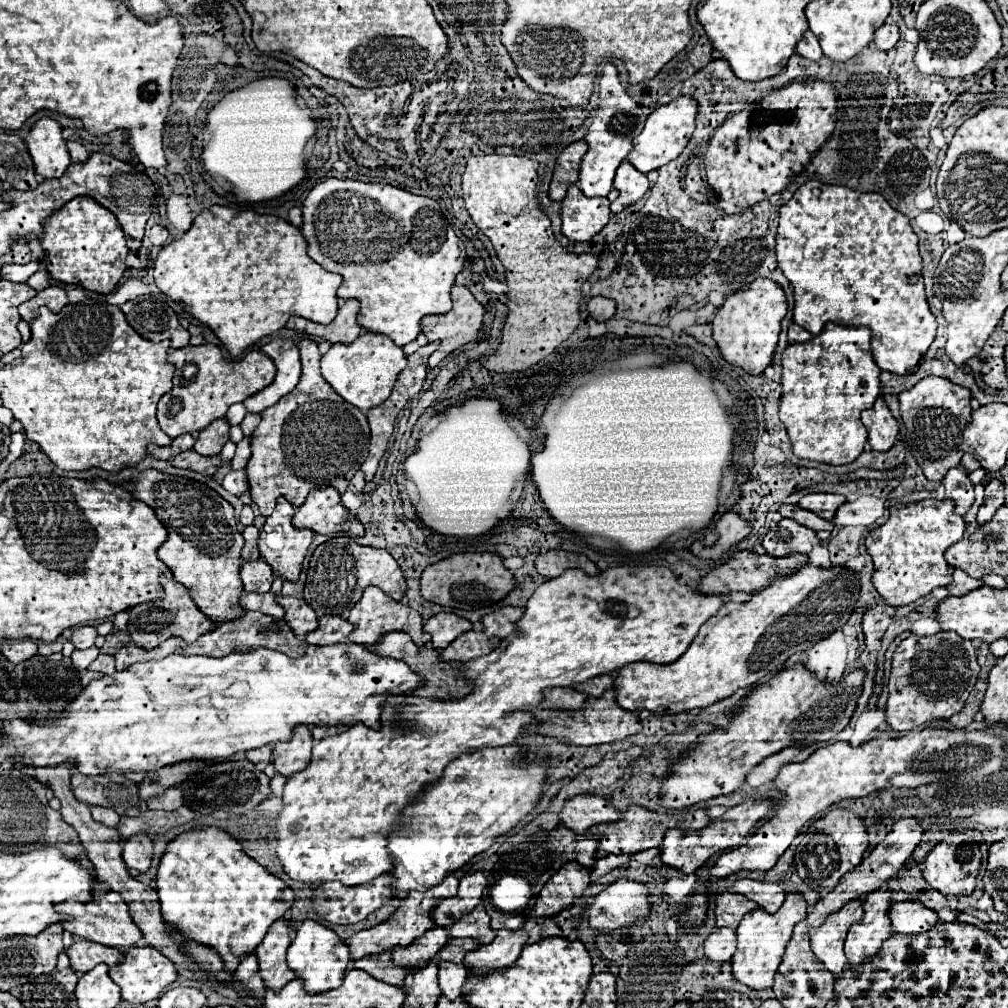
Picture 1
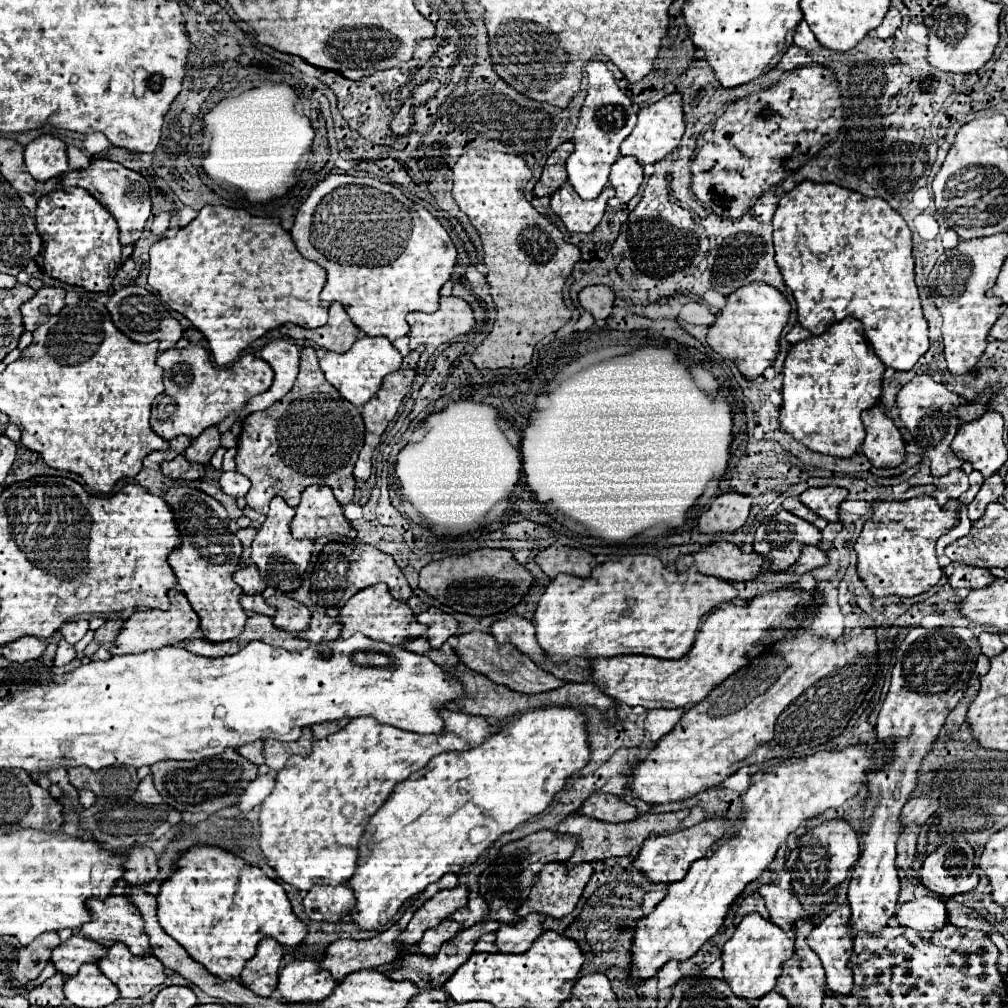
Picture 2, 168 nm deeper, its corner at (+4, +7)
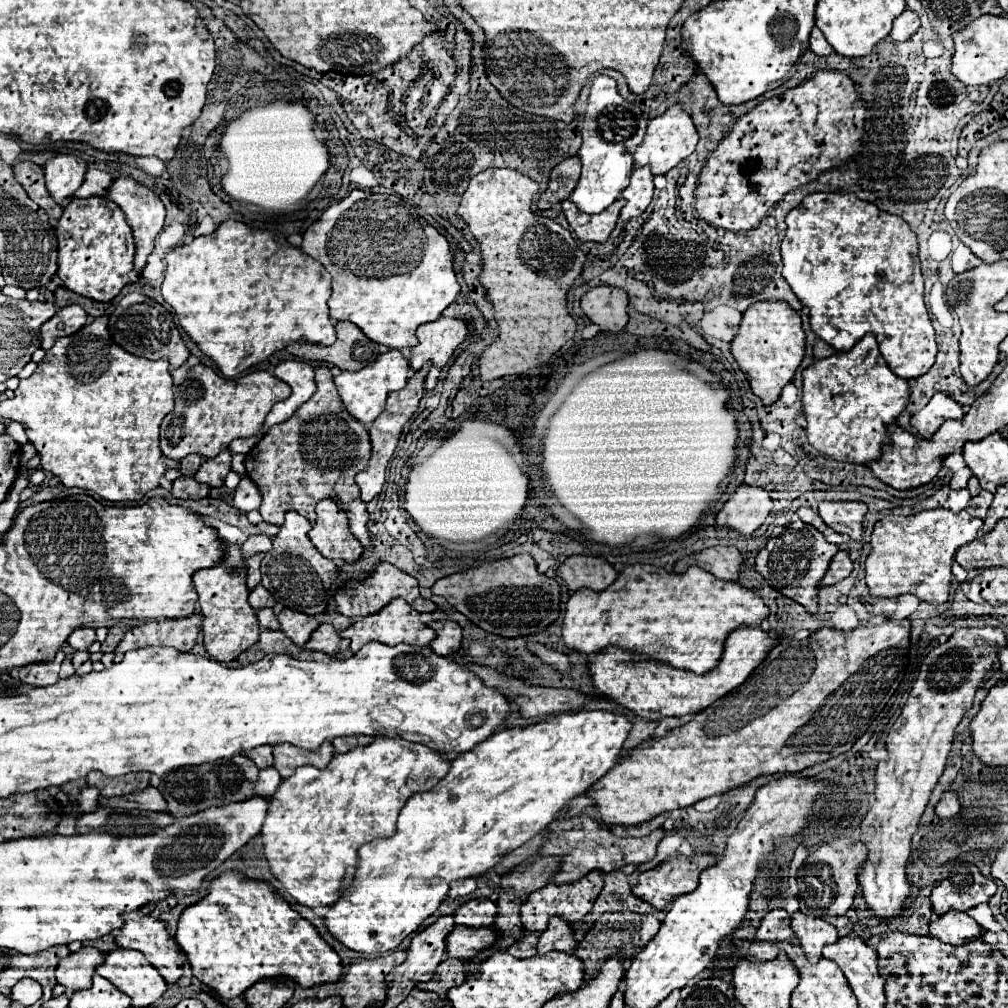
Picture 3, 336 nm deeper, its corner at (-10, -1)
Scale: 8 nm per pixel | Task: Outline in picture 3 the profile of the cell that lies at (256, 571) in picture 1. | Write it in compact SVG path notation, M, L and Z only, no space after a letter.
M256 586L252 592L250 592L250 598L248 598L250 606L254 610L260 610L260 608L272 608L276 602L274 598L270 596L270 592L264 588L264 586Z

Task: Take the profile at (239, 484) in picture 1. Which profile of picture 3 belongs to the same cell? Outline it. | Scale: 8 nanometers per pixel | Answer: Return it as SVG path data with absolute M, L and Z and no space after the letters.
M244 476L244 478L240 480L236 492L234 492L234 502L232 502L232 504L234 504L242 514L248 514L250 510L260 508L260 502L262 502L262 498L260 498L258 486L256 486L248 476Z

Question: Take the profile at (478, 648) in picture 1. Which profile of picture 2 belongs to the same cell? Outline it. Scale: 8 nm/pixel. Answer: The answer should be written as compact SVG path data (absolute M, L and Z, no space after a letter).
M484 632L462 634L462 636L458 636L458 644L456 644L454 652L460 658L460 662L464 662L464 666L488 676L490 680L494 680L498 684L504 684L516 692L522 692L522 694L540 694L540 692L548 692L548 690L556 690L566 684L566 682L558 680L556 676L552 676L550 672L542 670L526 654L518 652L516 646L498 644L492 638L492 634L484 634Z

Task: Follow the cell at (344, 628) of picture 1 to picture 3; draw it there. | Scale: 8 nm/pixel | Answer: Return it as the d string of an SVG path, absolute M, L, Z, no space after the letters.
M320 624L310 636L310 640L304 644L306 650L320 650L330 656L344 652L349 649L349 646L350 640L338 636L332 624Z

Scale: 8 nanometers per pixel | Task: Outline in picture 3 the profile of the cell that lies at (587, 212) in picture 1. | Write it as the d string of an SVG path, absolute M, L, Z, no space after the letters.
M570 200L562 202L562 210L570 222L570 228L576 232L578 240L582 242L606 242L610 232L616 226L618 214L624 208L624 200L616 200L608 210L600 214L584 214L580 212Z

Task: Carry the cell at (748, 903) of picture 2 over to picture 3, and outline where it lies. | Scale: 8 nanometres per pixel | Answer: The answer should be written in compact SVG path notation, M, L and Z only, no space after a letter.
M772 910L766 914L766 918L762 920L758 932L756 932L758 940L788 940L794 942L796 936L790 930L790 914L786 910Z

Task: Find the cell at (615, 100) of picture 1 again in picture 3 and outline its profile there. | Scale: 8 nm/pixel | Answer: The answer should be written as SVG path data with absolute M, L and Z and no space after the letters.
M596 74L592 78L588 106L584 114L582 126L582 146L578 150L578 158L582 162L580 180L570 194L570 200L586 214L596 214L606 210L614 200L620 198L620 192L628 186L630 174L634 170L634 150L644 140L648 120L642 110L630 102L626 102L618 90L614 78Z

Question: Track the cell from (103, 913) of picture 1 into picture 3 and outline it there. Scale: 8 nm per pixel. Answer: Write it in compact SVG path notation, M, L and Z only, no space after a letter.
M130 912L124 914L124 926L122 926L122 934L116 938L116 944L120 948L130 948L130 950L140 950L146 960L160 972L160 976L166 980L166 984L176 984L182 978L182 966L186 962L184 952L180 950L180 946L176 944L176 940L168 934L166 924L150 914L140 914L140 912Z

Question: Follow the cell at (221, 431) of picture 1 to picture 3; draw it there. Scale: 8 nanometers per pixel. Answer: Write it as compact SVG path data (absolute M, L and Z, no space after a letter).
M222 450L216 458L206 460L206 462L200 466L200 470L196 472L194 480L200 482L200 484L208 484L208 486L212 486L212 488L222 486L226 474L230 472L230 460L232 460L230 452L228 452L228 450Z

